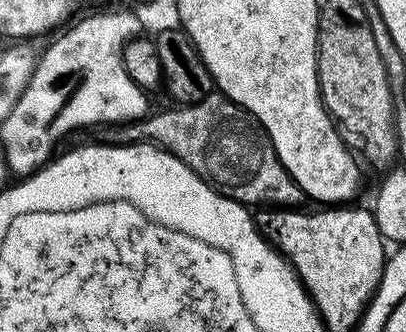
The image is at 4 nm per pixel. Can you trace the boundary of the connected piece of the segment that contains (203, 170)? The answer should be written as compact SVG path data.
M213 91L205 99L192 105L176 104L175 109L163 109L160 113L148 112L139 121L129 121L107 127L102 130L104 142L112 145L157 145L167 153L172 153L181 163L185 163L193 172L206 181L212 189L234 201L240 201L248 207L299 207L305 198L301 187L285 171L281 159L277 159L277 151L267 138L267 133L254 117L243 112L237 103L229 100L225 94Z

